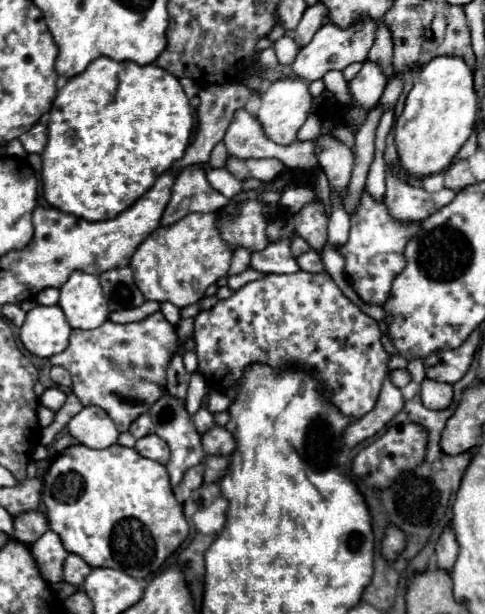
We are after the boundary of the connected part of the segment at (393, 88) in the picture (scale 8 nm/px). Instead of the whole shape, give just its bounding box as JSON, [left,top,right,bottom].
[378,76,402,110]

